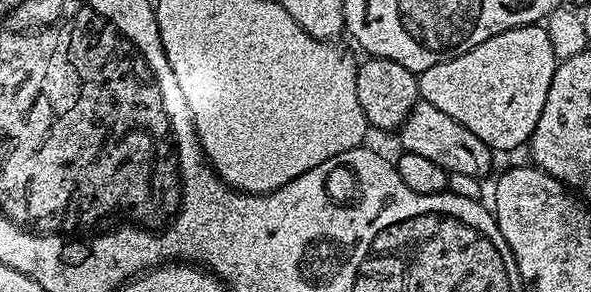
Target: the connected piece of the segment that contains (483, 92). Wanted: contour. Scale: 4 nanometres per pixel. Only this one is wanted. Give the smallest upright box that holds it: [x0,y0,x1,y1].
[417,24,558,154]

